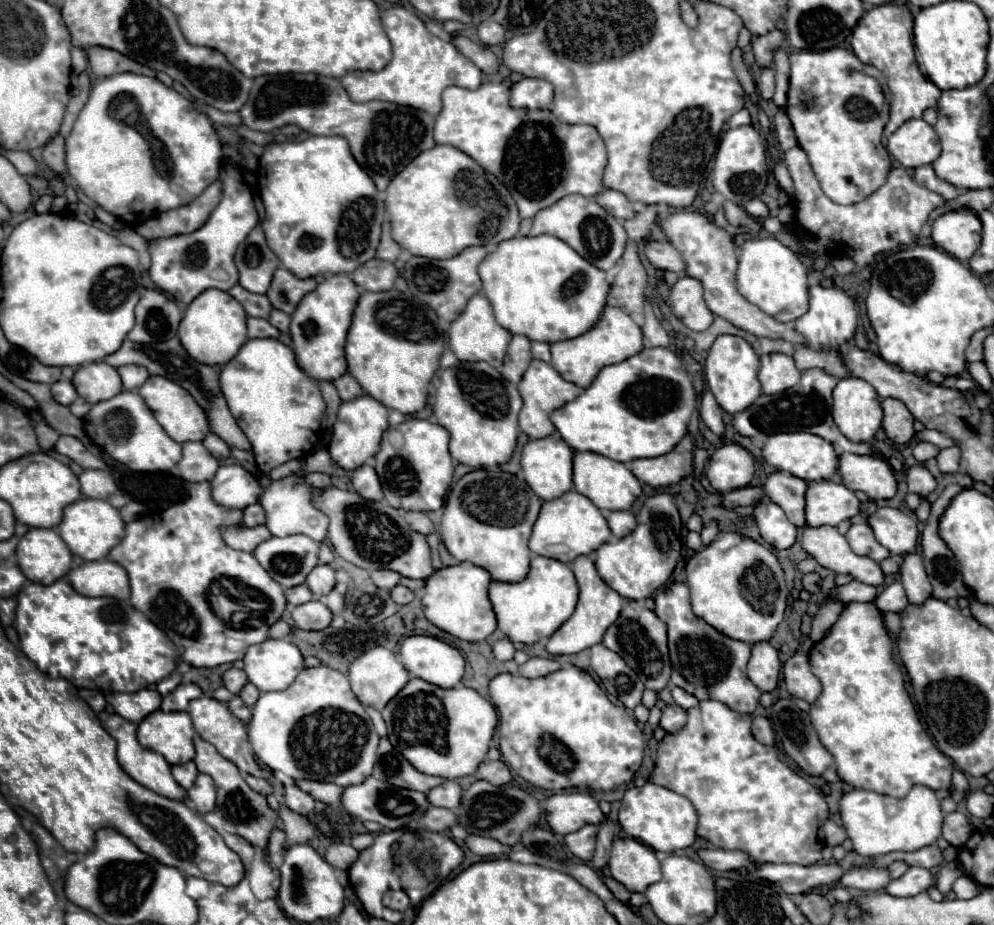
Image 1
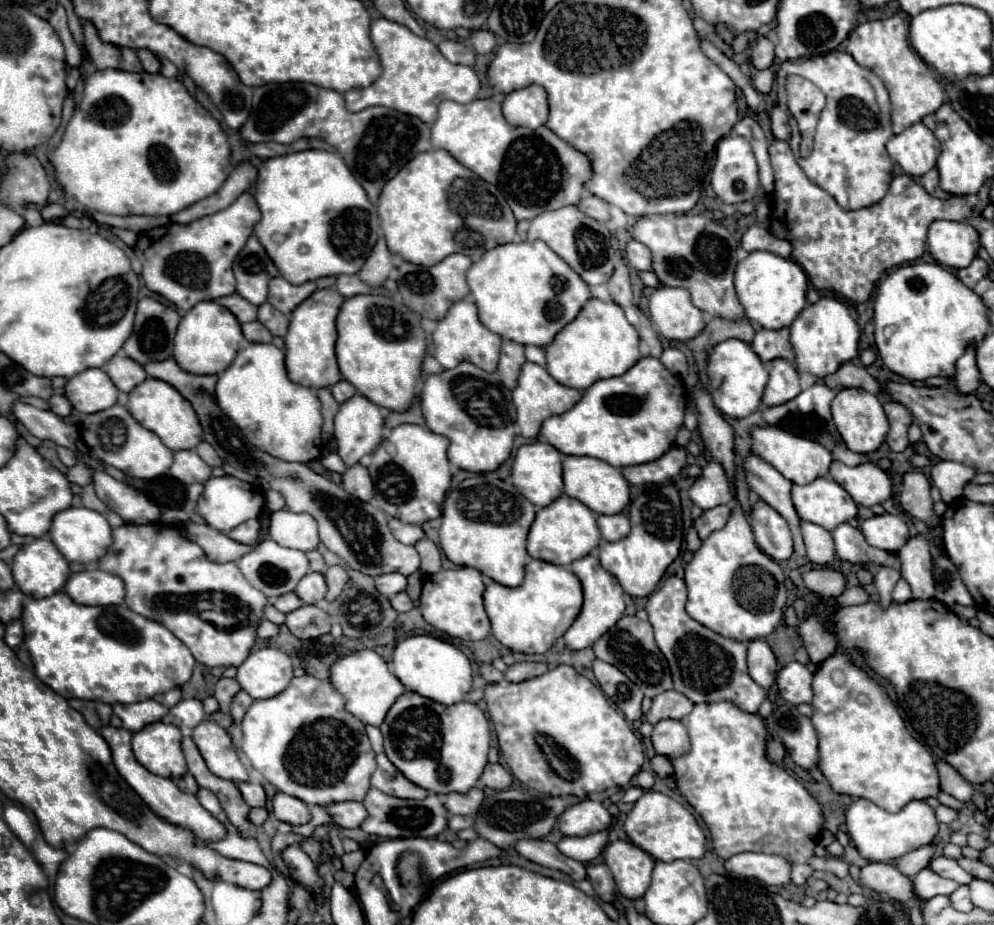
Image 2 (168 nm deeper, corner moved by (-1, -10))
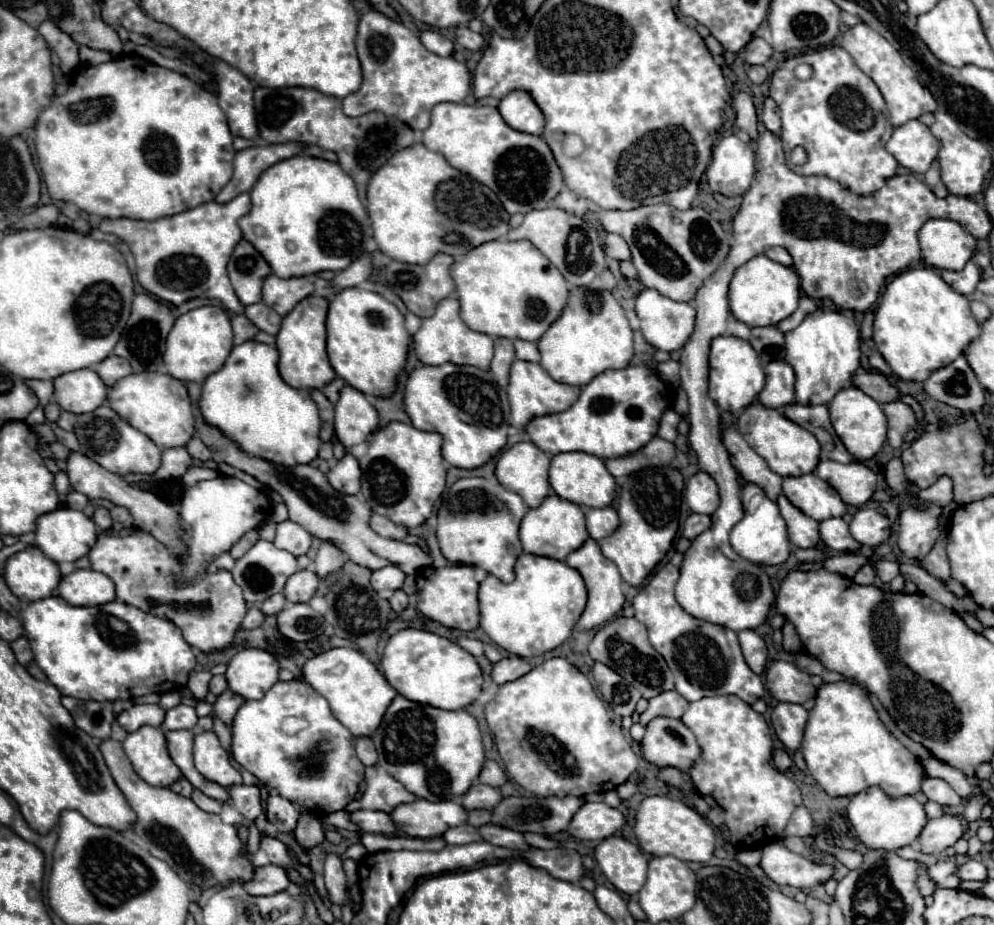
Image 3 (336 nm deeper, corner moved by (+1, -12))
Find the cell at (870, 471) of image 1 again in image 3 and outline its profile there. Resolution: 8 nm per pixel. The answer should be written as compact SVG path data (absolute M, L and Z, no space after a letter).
M822 460L814 472L832 484L842 500L852 506L864 506L876 492L876 474L860 462L840 464Z

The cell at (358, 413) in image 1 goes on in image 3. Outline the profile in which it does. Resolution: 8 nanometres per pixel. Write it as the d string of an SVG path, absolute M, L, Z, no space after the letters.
M344 386L340 400L334 406L334 430L338 442L350 452L356 444L368 440L368 436L378 428L378 412L366 400L362 392L352 386Z

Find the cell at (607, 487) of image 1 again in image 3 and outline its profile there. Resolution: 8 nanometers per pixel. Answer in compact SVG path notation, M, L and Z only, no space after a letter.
M586 452L556 454L550 464L550 486L560 498L586 508L606 508L616 498L616 482L614 482L614 476L606 472L604 460Z

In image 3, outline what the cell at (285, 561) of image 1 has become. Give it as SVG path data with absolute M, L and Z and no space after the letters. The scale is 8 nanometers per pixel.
M258 540L242 558L236 560L236 566L232 568L232 576L234 576L234 582L238 586L242 586L246 602L262 604L262 600L270 598L276 592L282 592L282 588L286 586L286 580L294 572L298 572L298 570L300 568L298 568L298 562L296 562L296 556L294 554L276 548L268 540Z

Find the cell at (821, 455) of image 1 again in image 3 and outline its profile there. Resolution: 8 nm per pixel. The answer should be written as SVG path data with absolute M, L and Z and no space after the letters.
M758 402L748 406L740 414L738 430L740 430L742 438L750 444L750 448L754 448L754 452L766 460L768 468L784 478L810 474L820 462L820 452L822 452L820 442L808 430L804 430L802 426L784 418L778 410L770 410Z

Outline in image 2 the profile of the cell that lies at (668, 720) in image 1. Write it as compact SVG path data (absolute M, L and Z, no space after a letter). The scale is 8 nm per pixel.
M660 720L652 732L652 746L656 754L676 758L690 750L686 726L680 720Z

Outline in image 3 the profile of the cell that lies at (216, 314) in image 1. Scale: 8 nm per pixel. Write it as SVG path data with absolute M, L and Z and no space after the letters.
M202 306L182 314L174 322L174 328L170 330L170 336L166 340L164 364L172 378L178 378L182 382L202 382L206 380L206 376L210 376L210 372L218 372L218 368L222 368L226 356L230 354L230 348L234 348L230 316L222 308Z

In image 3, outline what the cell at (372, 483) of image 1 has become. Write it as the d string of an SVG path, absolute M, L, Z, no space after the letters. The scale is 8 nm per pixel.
M346 454L336 466L328 472L328 482L334 490L342 494L358 494L360 492L362 470L358 468L358 460L352 454Z

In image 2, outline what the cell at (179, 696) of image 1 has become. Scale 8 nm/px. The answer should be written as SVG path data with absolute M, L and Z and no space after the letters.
M196 698L180 700L164 716L166 724L172 724L172 726L178 726L178 728L190 728L190 730L196 728L202 720L204 720L204 708L202 708L202 702L196 700Z

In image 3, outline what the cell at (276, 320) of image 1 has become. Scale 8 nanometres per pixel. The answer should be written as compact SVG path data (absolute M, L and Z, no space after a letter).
M264 302L246 306L244 314L246 314L262 332L272 334L272 336L278 334L278 328L280 328L280 324L282 324L282 316L278 316L278 312L274 312L274 308L266 306Z

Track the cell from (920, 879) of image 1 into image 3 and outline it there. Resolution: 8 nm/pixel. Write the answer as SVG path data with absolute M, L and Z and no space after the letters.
M954 858L936 862L934 866L930 866L930 868L928 868L928 876L932 878L932 882L934 882L938 888L958 888L958 884L960 884L960 880L958 880L958 876L956 876Z

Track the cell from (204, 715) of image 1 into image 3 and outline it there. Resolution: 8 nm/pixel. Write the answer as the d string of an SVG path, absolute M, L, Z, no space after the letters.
M202 732L194 736L194 764L204 778L218 782L220 786L228 788L242 784L240 772L230 764L228 752L220 746L214 732Z

